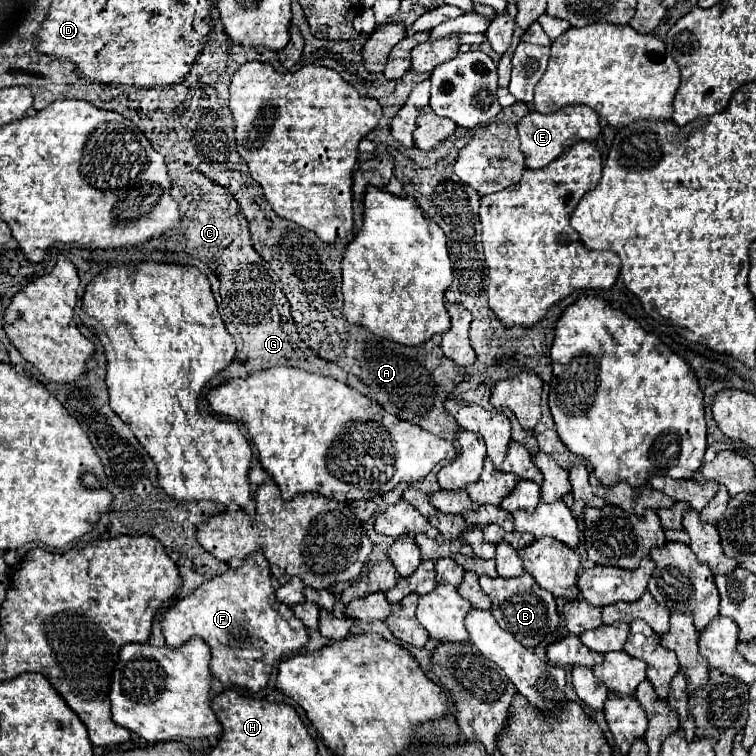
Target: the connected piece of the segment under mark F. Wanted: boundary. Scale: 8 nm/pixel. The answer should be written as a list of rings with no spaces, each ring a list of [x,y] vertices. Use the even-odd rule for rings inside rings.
[[[258,550],[250,554],[240,568],[230,568],[220,576],[214,576],[206,584],[198,586],[190,596],[172,604],[162,618],[162,632],[172,648],[180,648],[186,638],[200,636],[212,650],[210,672],[228,686],[238,686],[250,692],[258,692],[266,686],[274,664],[278,664],[288,652],[300,652],[304,644],[308,644],[308,632],[302,620],[294,616],[294,612],[276,600],[276,592],[270,580],[270,568],[264,554]]]

